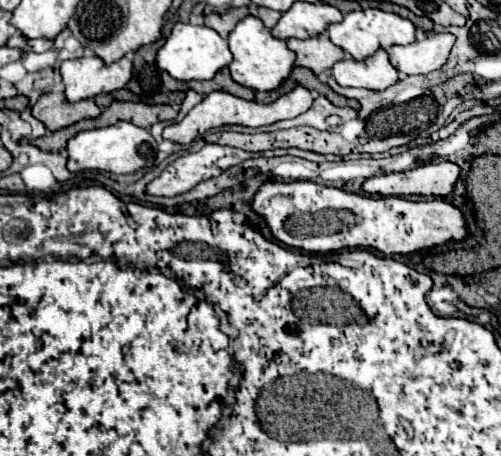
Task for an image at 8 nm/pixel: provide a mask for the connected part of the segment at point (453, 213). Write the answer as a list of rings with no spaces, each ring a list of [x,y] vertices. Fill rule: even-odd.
[[[314,181],[264,183],[254,195],[254,211],[262,215],[272,235],[288,247],[310,253],[370,247],[384,255],[414,255],[444,243],[468,239],[464,213],[444,199],[410,201],[402,197],[362,197]]]

